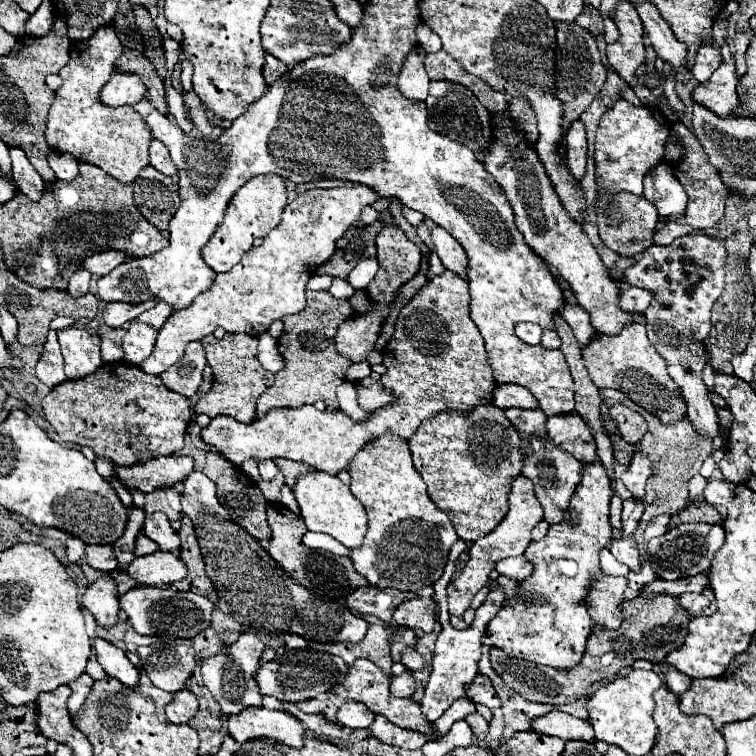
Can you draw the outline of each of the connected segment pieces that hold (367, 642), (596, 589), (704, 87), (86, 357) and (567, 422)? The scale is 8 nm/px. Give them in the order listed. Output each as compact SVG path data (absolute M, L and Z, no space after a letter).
M380 622L370 624L360 644L334 642L330 646L330 652L340 656L348 666L358 658L366 658L366 660L372 660L384 674L390 674L390 668L394 664L390 654L390 640L394 634L396 634L396 628L392 624L380 624Z
M602 576L594 586L590 598L590 614L594 624L604 624L604 628L618 628L624 620L620 604L624 602L626 578Z
M728 46L720 48L722 64L720 68L710 76L708 82L698 84L698 88L692 92L692 98L704 106L708 106L712 112L720 116L730 116L738 106L740 98L736 92L738 76L734 72L734 62Z
M64 328L58 330L58 342L64 356L64 370L68 380L78 380L90 376L96 368L100 368L100 336L90 334L80 328Z
M560 414L546 420L550 440L582 464L596 462L596 444L588 424L578 414Z

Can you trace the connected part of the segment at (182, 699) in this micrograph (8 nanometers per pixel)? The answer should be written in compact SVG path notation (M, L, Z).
M180 690L174 694L174 700L166 706L166 716L172 724L186 724L198 712L198 698L190 690Z

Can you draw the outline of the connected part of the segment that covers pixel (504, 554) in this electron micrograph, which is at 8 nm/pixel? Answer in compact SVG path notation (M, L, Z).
M524 476L514 478L510 494L508 494L508 502L510 502L508 514L502 518L502 522L488 536L480 538L476 544L472 544L472 548L468 552L470 560L468 560L466 568L456 578L456 582L448 584L448 610L450 610L452 616L462 616L470 608L472 596L476 596L476 592L486 586L486 582L490 580L490 574L492 574L498 560L524 554L524 550L530 542L530 536L532 536L530 534L532 528L542 520L544 512L542 512L540 502L534 496L533 483L528 478L524 478Z

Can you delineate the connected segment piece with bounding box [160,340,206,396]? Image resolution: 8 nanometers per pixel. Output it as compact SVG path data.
M196 340L186 346L184 358L166 370L160 378L164 384L168 384L170 390L184 396L192 396L202 384L204 366L206 366L204 346L200 340Z

